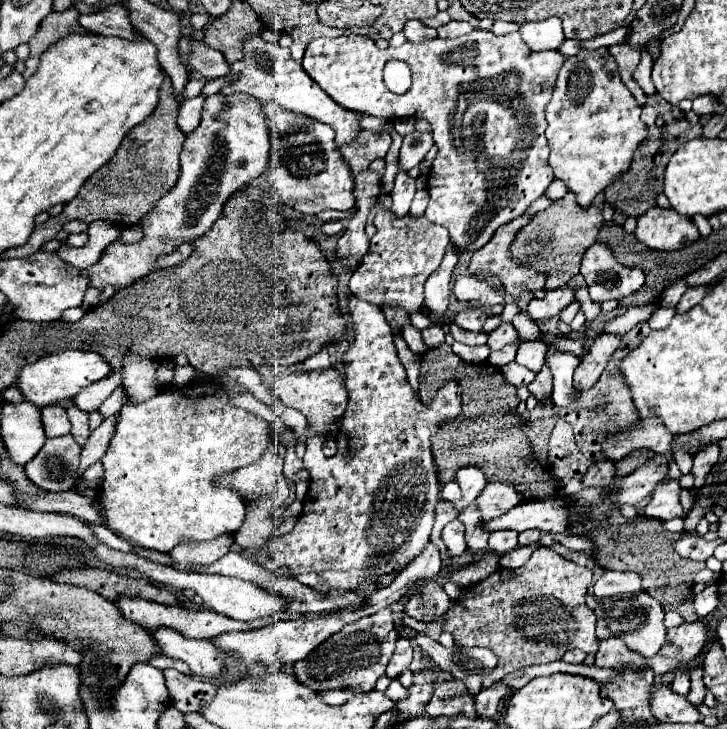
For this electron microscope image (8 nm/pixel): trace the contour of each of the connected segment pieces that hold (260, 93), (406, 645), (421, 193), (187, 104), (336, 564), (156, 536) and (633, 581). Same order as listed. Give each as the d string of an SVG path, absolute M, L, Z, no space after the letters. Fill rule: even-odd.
M252 36L244 44L244 62L246 62L246 68L242 70L242 76L233 84L223 87L220 94L230 95L237 91L244 92L262 102L278 102L280 106L284 106L286 110L294 114L304 114L318 122L324 122L330 128L334 128L336 132L334 142L338 146L354 142L358 134L362 132L362 126L360 126L362 116L358 116L358 112L350 112L342 108L326 92L322 92L322 88L314 84L314 80L310 80L310 76L304 72L302 64L292 60L290 50L282 48L280 44L268 44L260 36Z
M398 638L398 644L396 644L396 650L388 662L388 668L386 668L386 676L388 678L396 678L404 668L410 666L410 660L412 660L412 644L408 638Z
M424 188L424 190L418 190L418 192L416 192L416 196L414 196L414 200L412 200L410 212L412 212L414 216L422 216L424 210L426 210L426 206L428 206L428 192L426 192L426 188Z
M196 96L190 100L184 100L180 106L180 114L178 114L178 126L184 134L190 134L198 124L200 124L200 112L202 112L202 104L204 104L204 96Z
M354 294L348 298L348 310L352 316L354 342L344 352L344 380L332 368L276 376L276 392L280 400L286 406L300 410L308 418L310 438L306 442L306 450L310 448L314 452L304 454L304 466L310 474L310 488L308 496L304 498L302 514L288 534L276 536L268 542L268 554L280 566L286 566L302 584L318 592L340 588L358 592L360 596L372 596L376 592L376 576L402 568L404 564L414 560L430 540L434 510L440 500L432 456L432 436L438 434L444 420L460 416L462 390L458 380L450 378L442 388L438 388L436 396L428 404L418 400L398 360L394 336L384 318L384 312L374 304L358 300ZM340 416L342 420L336 436L338 452L332 458L326 458L322 456L322 452L316 452L322 450L326 434L324 426L338 420Z
M202 380L202 384L188 384L186 388L160 390L160 394L142 404L132 404L130 400L124 402L118 412L116 434L102 458L106 472L98 502L102 504L102 522L108 530L142 548L170 552L182 540L212 540L220 534L234 534L240 528L244 500L238 500L230 490L218 488L214 476L254 464L258 456L270 448L268 438L272 436L266 420L228 406L228 396L238 392L242 392L242 388L228 392L214 380Z
M604 570L602 578L596 580L594 584L594 596L598 598L610 598L618 594L634 594L640 592L640 576L630 570Z

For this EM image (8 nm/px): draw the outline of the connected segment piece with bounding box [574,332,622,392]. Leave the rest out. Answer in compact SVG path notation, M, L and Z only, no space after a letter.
M602 332L592 348L582 356L580 360L580 366L576 368L574 372L574 384L578 388L578 392L582 390L588 390L596 384L596 380L600 378L600 374L604 372L612 352L620 346L622 342L622 334L608 334L608 332Z

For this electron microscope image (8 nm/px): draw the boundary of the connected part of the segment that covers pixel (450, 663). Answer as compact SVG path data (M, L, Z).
M418 636L414 642L438 664L440 670L446 670L454 678L464 680L470 694L480 692L482 678L496 666L496 656L488 648L444 648L428 636Z

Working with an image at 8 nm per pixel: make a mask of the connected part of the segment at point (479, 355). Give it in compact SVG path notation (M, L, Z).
M454 342L454 344L452 344L452 350L454 350L454 354L458 354L462 360L472 362L472 364L486 362L486 358L488 358L488 354L490 354L490 348L488 348L486 344L484 344L484 346L466 346L466 344Z

